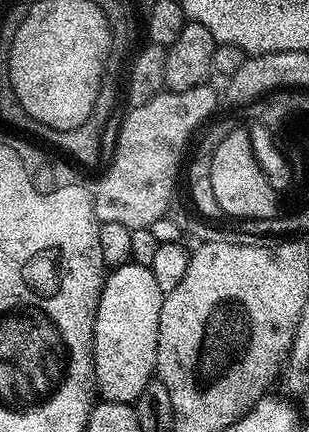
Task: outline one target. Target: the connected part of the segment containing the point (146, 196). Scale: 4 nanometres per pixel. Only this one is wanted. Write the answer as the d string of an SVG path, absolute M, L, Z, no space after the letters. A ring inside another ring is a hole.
M204 82L199 87L184 89L183 91L163 90L152 101L148 101L139 107L130 107L125 112L122 120L122 128L116 141L116 153L112 161L105 168L102 180L93 184L94 216L99 223L116 221L120 225L131 229L136 227L149 227L163 218L170 207L170 198L174 195L174 186L178 183L178 166L182 163L182 150L190 139L190 134L205 121L219 107L216 103L216 94L209 82Z

